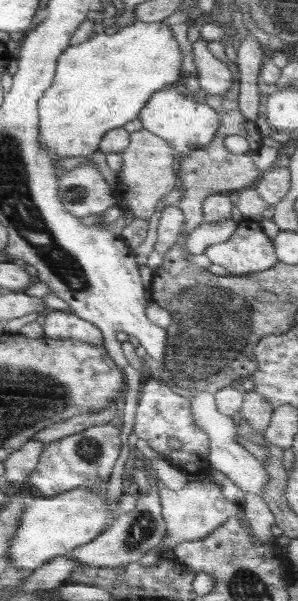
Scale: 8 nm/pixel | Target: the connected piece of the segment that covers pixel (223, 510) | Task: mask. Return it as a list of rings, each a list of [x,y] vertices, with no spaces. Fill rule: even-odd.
[[[210,475],[205,479],[197,479],[189,481],[182,490],[170,490],[162,486],[157,494],[160,497],[160,503],[163,507],[164,521],[167,523],[167,530],[164,534],[165,541],[161,540],[159,548],[158,559],[161,556],[161,550],[171,550],[183,542],[199,540],[200,538],[207,537],[213,530],[219,529],[224,524],[227,518],[237,516],[241,519],[241,524],[250,530],[250,522],[246,517],[243,509],[240,509],[235,504],[229,502],[221,495],[220,489],[212,482],[213,476]]]

